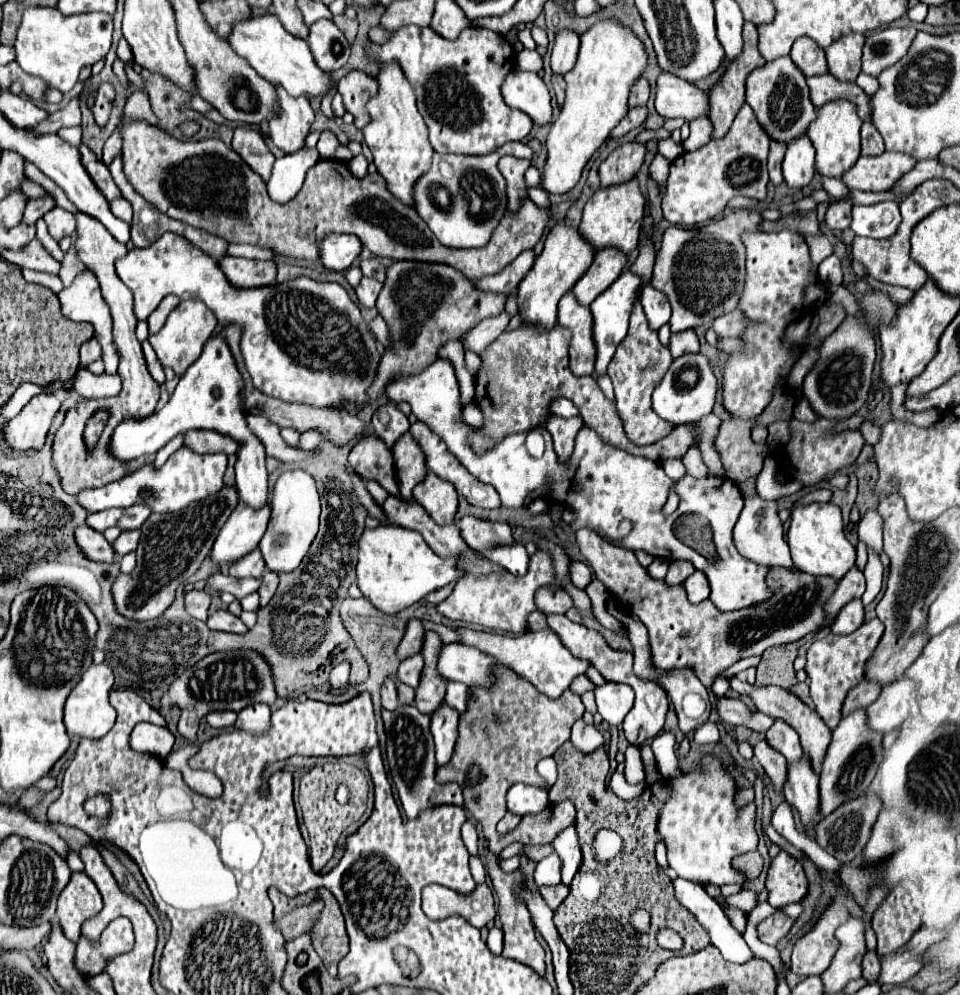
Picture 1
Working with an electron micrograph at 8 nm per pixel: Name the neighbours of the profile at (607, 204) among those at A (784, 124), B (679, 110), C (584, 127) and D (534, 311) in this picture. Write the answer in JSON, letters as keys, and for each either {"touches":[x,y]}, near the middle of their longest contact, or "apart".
{"A":"apart","B":"apart","C":"apart","D":{"touches":[586,240]}}

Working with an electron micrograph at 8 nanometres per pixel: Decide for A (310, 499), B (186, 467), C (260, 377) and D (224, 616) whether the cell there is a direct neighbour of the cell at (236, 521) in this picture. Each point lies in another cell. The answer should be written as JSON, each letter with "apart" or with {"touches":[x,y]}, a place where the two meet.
{"A":{"touches":[267,525]},"B":"apart","C":"apart","D":"apart"}

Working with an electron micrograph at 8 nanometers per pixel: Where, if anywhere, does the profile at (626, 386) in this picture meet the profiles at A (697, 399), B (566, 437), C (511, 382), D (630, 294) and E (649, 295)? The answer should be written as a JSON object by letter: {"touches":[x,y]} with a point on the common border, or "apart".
{"A":{"touches":[651,400]},"B":"apart","C":{"touches":[629,438]},"D":{"touches":[623,338]},"E":{"touches":[646,317]}}

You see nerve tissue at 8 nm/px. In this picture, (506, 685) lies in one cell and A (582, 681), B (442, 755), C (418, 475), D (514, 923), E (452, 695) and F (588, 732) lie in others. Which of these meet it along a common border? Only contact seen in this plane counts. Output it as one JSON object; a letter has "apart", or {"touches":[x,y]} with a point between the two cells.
{"A":{"touches":[573,692]},"B":{"touches":[455,745]},"C":"apart","D":{"touches":[491,851]},"E":{"touches":[467,702]},"F":{"touches":[574,721]}}

